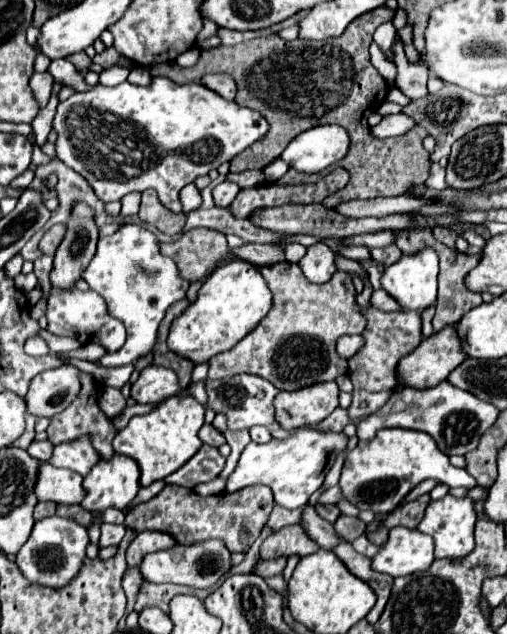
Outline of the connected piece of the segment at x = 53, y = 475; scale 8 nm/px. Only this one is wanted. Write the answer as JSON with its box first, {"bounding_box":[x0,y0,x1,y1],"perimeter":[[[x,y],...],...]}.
{"bounding_box":[34,464,86,504],"perimeter":[[[42,464],[38,468],[34,494],[38,500],[52,500],[56,504],[80,504],[86,492],[80,474],[52,464]]]}

